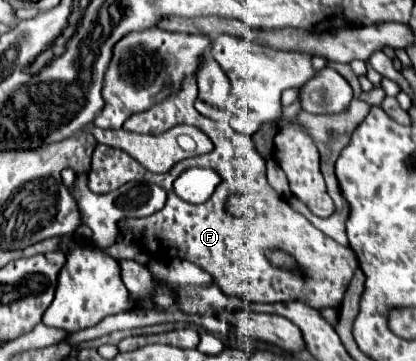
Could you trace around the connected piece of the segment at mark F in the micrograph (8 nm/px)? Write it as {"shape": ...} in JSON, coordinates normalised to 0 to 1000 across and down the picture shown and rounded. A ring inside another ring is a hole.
{"shape":[[[442,216],[438,238],[409,260],[404,271],[394,271],[389,283],[380,283],[375,294],[346,305],[346,310],[327,310],[317,316],[303,338],[298,338],[298,360],[308,366],[332,366],[332,371],[375,371],[375,366],[399,366],[404,355],[423,349],[423,343],[462,343],[486,355],[486,366],[495,366],[505,377],[505,388],[514,393],[514,416],[486,432],[466,432],[466,438],[447,438],[428,454],[413,460],[413,471],[394,476],[394,482],[365,482],[361,471],[351,471],[337,449],[327,449],[308,421],[293,421],[284,410],[264,410],[264,404],[236,404],[236,416],[226,410],[221,427],[221,465],[212,476],[212,504],[216,504],[216,526],[233,537],[255,537],[279,526],[317,499],[351,499],[351,504],[370,504],[380,515],[389,515],[404,537],[404,554],[394,565],[394,576],[356,604],[308,604],[308,609],[288,609],[284,632],[288,643],[303,648],[322,648],[332,659],[332,681],[375,681],[385,687],[389,709],[413,709],[428,720],[457,720],[471,737],[481,737],[486,748],[495,748],[514,781],[524,787],[524,798],[543,814],[543,820],[572,820],[591,837],[731,837],[750,853],[774,859],[774,875],[808,903],[813,898],[813,853],[784,853],[784,848],[813,848],[822,837],[822,820],[851,765],[851,748],[861,742],[861,720],[851,726],[851,693],[837,681],[817,681],[813,670],[803,670],[798,659],[788,659],[779,643],[769,643],[764,632],[755,632],[726,593],[707,587],[692,560],[683,557],[673,543],[663,543],[663,532],[644,510],[639,510],[639,454],[630,449],[630,432],[615,427],[615,410],[606,399],[606,388],[587,371],[572,371],[563,355],[553,355],[543,338],[514,338],[495,321],[486,321],[471,299],[466,283],[476,271],[476,233],[471,216]],[[462,460],[505,460],[529,493],[534,504],[519,515],[514,537],[490,560],[490,565],[457,565],[442,560],[438,548],[428,548],[418,537],[413,504],[433,488],[433,476],[462,465]],[[558,537],[582,537],[582,548],[596,565],[596,593],[582,598],[558,598],[543,582],[543,560],[548,543]],[[639,687],[659,687],[659,693],[678,693],[678,698],[697,698],[697,709],[712,720],[716,742],[692,748],[692,742],[668,742],[659,737],[644,709],[639,709]]]}

